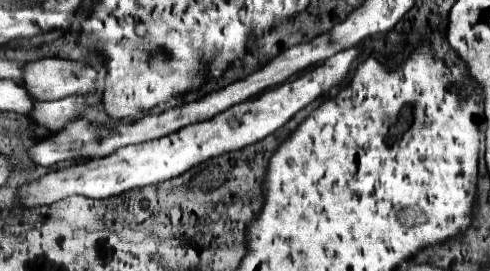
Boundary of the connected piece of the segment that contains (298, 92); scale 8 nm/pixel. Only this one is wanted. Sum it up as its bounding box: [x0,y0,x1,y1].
[19,46,363,208]

